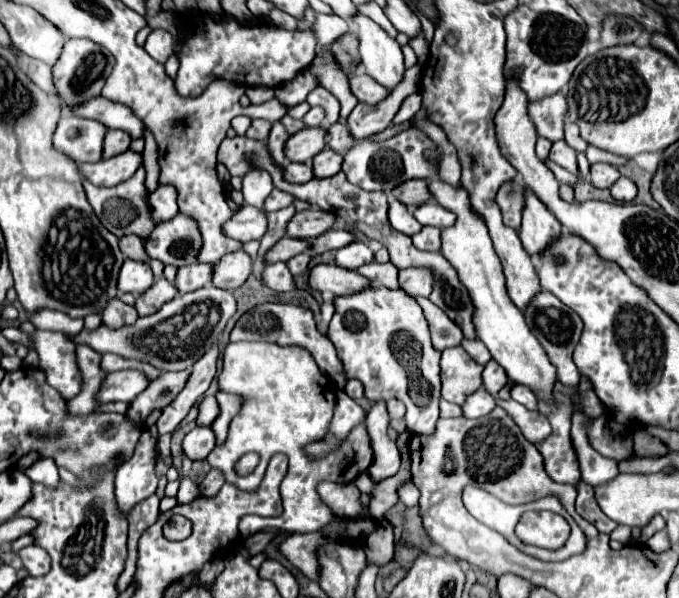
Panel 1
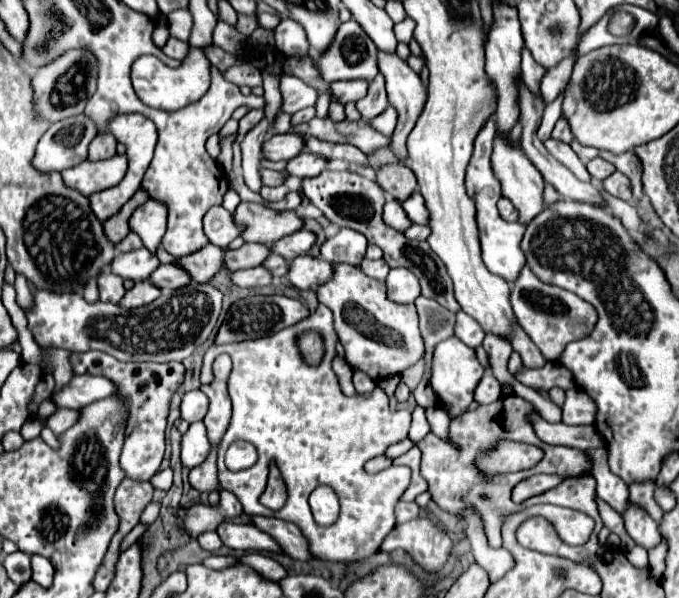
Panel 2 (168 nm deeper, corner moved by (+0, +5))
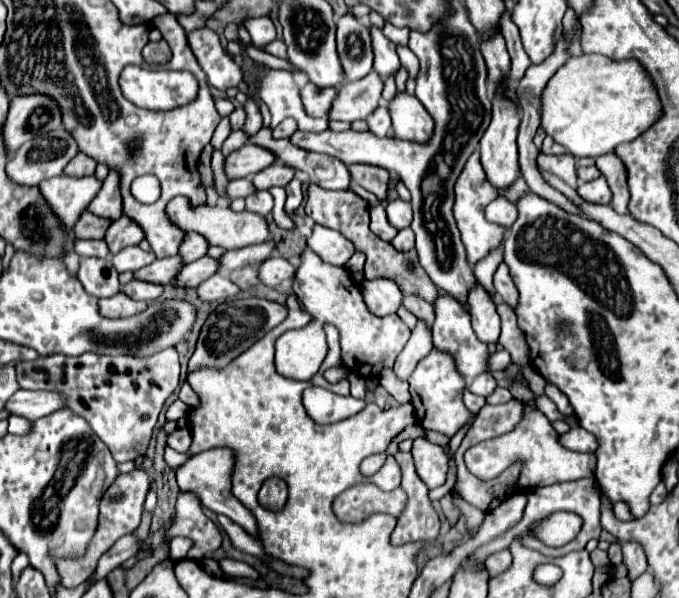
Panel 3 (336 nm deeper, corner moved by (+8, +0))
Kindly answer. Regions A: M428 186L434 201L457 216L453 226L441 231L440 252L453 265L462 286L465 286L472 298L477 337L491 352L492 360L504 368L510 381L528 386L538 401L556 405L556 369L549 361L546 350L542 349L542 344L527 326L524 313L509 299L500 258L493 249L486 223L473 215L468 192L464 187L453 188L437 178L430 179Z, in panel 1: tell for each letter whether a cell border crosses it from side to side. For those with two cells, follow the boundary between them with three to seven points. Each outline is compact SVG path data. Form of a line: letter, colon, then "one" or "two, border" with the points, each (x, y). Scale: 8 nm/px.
A: one

